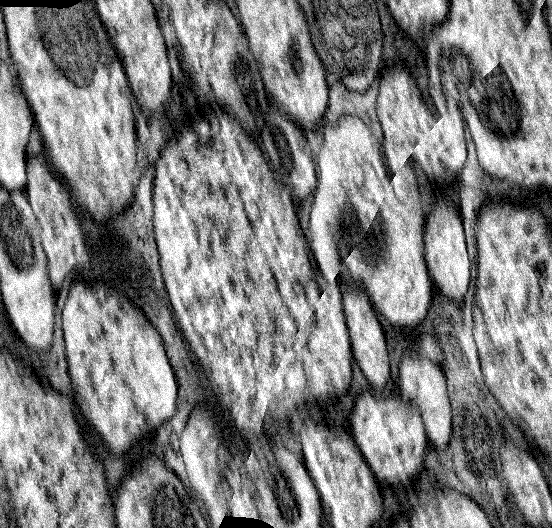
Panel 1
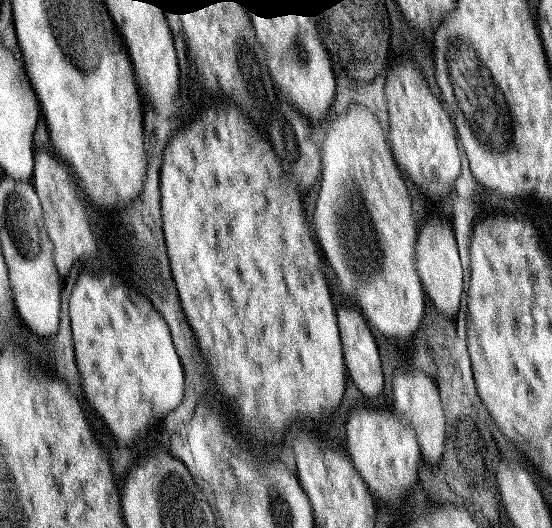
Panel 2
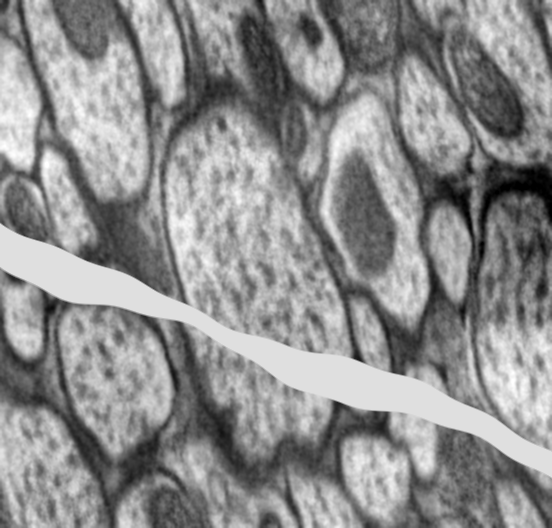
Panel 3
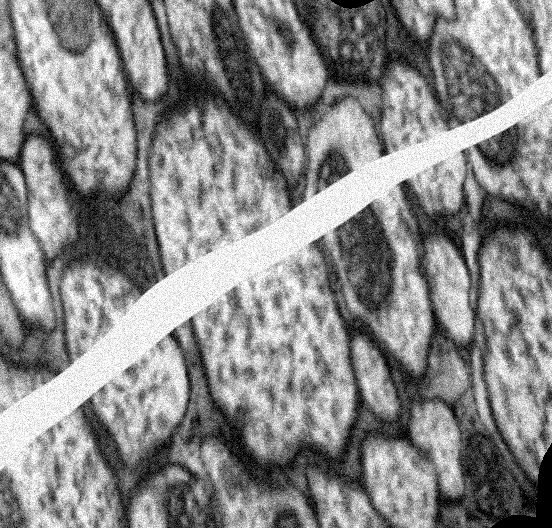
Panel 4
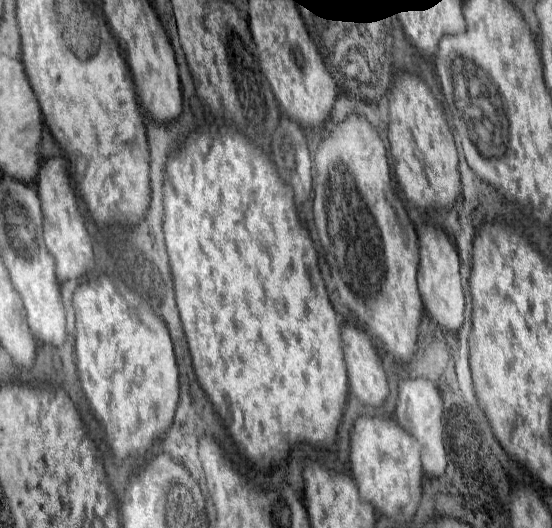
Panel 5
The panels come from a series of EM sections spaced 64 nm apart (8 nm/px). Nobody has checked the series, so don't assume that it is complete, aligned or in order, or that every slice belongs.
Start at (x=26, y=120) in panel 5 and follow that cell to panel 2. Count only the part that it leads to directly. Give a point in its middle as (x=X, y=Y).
(x=4, y=111)

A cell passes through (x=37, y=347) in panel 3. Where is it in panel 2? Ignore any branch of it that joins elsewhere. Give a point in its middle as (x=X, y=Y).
(x=18, y=214)

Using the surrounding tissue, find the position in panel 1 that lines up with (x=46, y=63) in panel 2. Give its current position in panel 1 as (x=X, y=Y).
(x=39, y=74)

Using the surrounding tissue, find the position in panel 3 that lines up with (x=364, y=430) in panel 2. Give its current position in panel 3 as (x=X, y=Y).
(x=354, y=449)

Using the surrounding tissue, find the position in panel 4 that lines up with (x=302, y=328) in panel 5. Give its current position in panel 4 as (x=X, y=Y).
(x=312, y=342)

